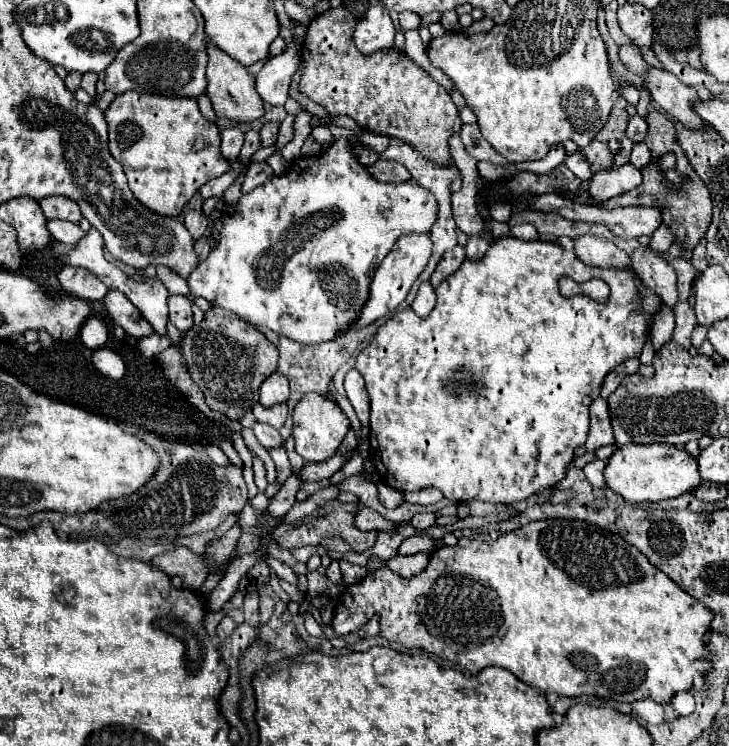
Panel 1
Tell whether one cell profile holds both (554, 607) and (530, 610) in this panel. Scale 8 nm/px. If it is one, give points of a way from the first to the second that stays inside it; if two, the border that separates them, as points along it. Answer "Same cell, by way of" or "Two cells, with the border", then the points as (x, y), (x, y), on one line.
Same cell, by way of (547, 598)

